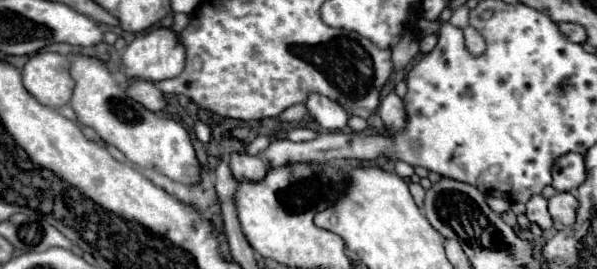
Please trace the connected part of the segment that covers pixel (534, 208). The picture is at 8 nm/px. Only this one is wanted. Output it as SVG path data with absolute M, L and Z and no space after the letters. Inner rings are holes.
M533 195L529 201L527 201L527 219L531 223L537 223L543 231L545 229L551 229L553 227L553 219L547 211L547 199L543 195Z

